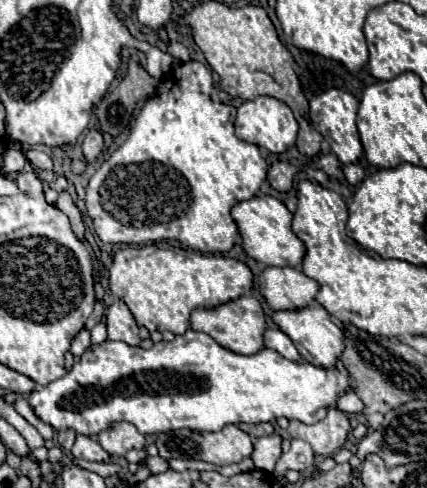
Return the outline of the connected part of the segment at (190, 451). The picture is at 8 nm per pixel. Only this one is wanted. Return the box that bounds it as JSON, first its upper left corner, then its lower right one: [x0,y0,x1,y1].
[156,424,254,466]

